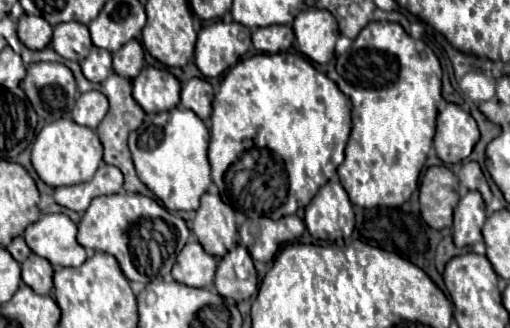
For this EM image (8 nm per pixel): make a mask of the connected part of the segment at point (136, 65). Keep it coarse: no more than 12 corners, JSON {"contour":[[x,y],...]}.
{"contour":[[138,40],[124,44],[114,58],[114,72],[130,80],[144,66]]}

